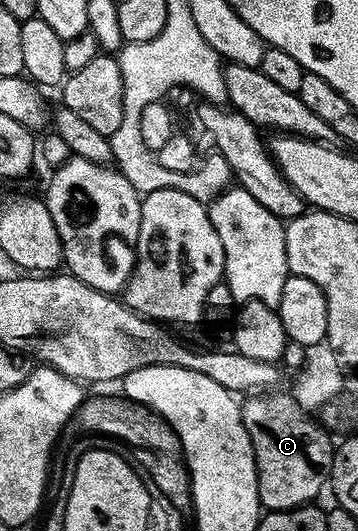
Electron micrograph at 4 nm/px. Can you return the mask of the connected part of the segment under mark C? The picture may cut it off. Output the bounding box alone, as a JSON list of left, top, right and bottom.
[241,390,335,512]

